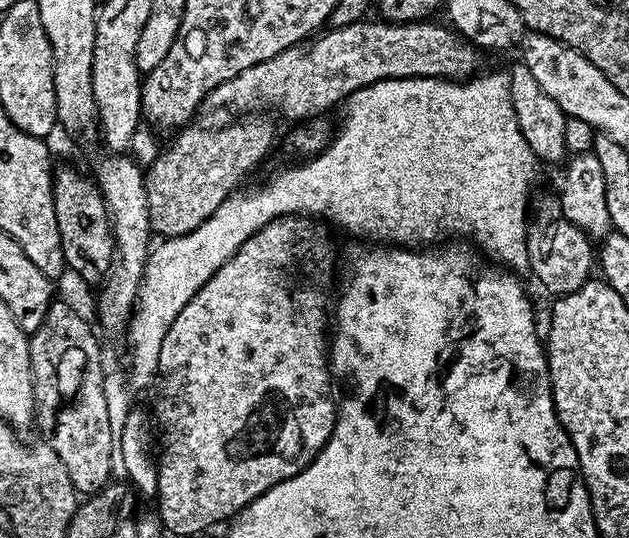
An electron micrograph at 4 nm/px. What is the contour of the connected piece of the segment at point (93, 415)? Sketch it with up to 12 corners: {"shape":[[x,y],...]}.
{"shape":[[53,301],[28,339],[36,422],[81,495],[114,435],[92,326]]}

